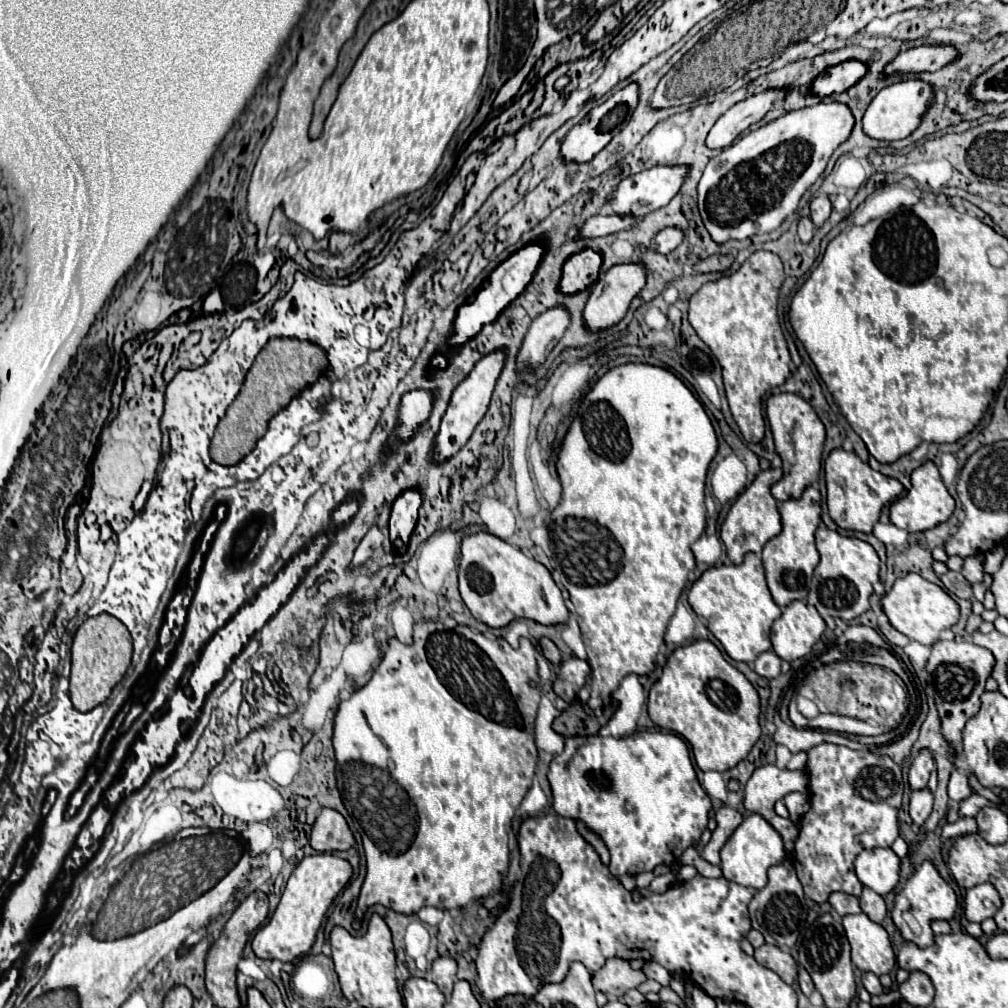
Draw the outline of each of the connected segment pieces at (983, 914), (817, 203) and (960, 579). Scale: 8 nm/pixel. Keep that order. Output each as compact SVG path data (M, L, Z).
M981 883L967 889L965 895L965 917L969 921L985 921L1001 909L1001 897L991 883Z
M817 195L811 203L809 203L809 207L811 207L811 221L813 221L813 225L815 227L821 227L823 223L825 223L825 219L831 215L831 201L827 199L827 195Z
M947 571L945 575L941 575L941 581L943 581L945 587L947 587L951 593L955 593L957 597L969 599L969 595L971 595L971 585L969 585L969 581L967 581L961 573L957 573L957 571Z

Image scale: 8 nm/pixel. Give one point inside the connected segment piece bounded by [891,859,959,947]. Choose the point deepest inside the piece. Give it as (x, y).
(926, 897)

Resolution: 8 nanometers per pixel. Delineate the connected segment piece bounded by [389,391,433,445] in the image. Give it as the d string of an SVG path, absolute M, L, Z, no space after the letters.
M409 391L401 399L401 411L399 411L399 427L395 429L395 435L391 437L389 445L395 445L399 441L407 441L415 435L419 425L429 419L433 405L433 393L429 391Z

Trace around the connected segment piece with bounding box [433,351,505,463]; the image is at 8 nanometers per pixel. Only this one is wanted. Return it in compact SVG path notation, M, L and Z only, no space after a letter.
M493 351L489 353L487 357L483 357L475 369L469 373L469 377L465 381L461 381L453 395L451 395L451 401L449 401L449 407L445 411L445 415L441 417L441 425L439 425L439 431L437 431L437 437L433 439L433 459L437 463L441 461L447 461L449 457L453 457L471 437L473 429L477 427L477 423L483 419L487 407L489 407L489 401L491 401L491 393L495 389L495 381L503 369L503 361L505 361L505 353L503 351Z

